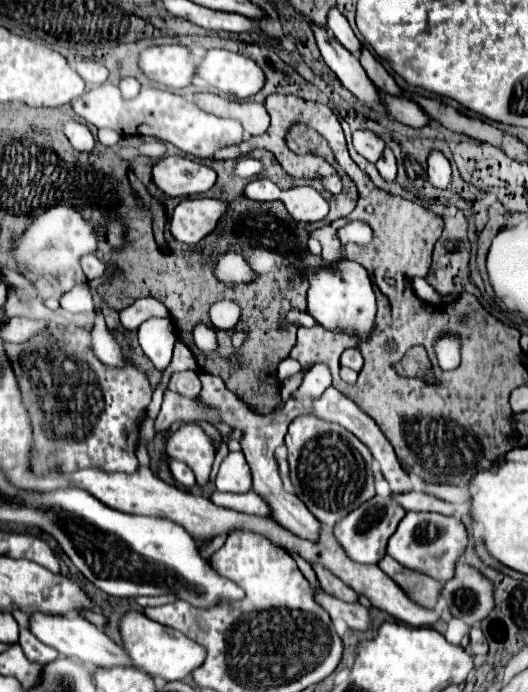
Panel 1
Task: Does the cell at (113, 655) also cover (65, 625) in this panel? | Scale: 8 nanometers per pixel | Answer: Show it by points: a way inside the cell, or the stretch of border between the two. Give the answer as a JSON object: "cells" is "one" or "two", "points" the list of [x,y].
{"cells":"one","points":[[74,644]]}

